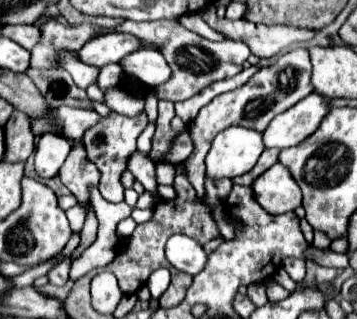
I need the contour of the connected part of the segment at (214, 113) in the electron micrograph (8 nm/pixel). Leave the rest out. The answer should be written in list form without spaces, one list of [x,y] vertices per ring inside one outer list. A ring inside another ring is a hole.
[[[292,49],[290,53],[282,55],[274,65],[262,67],[262,71],[258,71],[258,75],[254,75],[254,79],[250,79],[246,85],[242,85],[236,91],[230,93],[222,93],[218,97],[214,97],[208,105],[204,105],[196,119],[190,121],[188,125],[188,133],[194,141],[194,151],[190,153],[190,157],[186,161],[182,161],[182,167],[188,175],[188,181],[192,183],[192,187],[196,189],[198,197],[204,195],[204,157],[206,151],[210,149],[212,139],[226,127],[230,125],[240,125],[246,129],[254,129],[254,131],[264,131],[268,127],[268,123],[282,111],[290,109],[292,105],[296,105],[300,99],[304,99],[306,95],[310,95],[312,83],[310,83],[310,57],[306,49]]]

